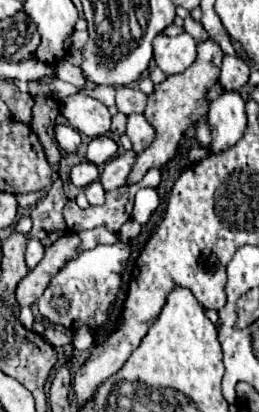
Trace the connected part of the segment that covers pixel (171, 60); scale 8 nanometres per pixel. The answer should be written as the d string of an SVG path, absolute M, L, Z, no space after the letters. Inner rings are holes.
M180 33L176 37L156 35L154 43L154 61L166 73L182 73L188 69L196 59L196 41L188 33Z

